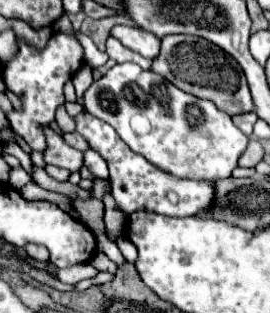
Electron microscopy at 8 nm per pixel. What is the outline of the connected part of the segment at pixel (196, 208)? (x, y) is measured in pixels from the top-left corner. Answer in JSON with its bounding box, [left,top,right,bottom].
[75,112,215,216]

